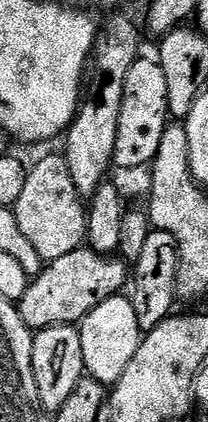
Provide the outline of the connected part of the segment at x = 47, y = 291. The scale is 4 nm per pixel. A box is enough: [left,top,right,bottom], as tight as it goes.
[18,248,130,332]

